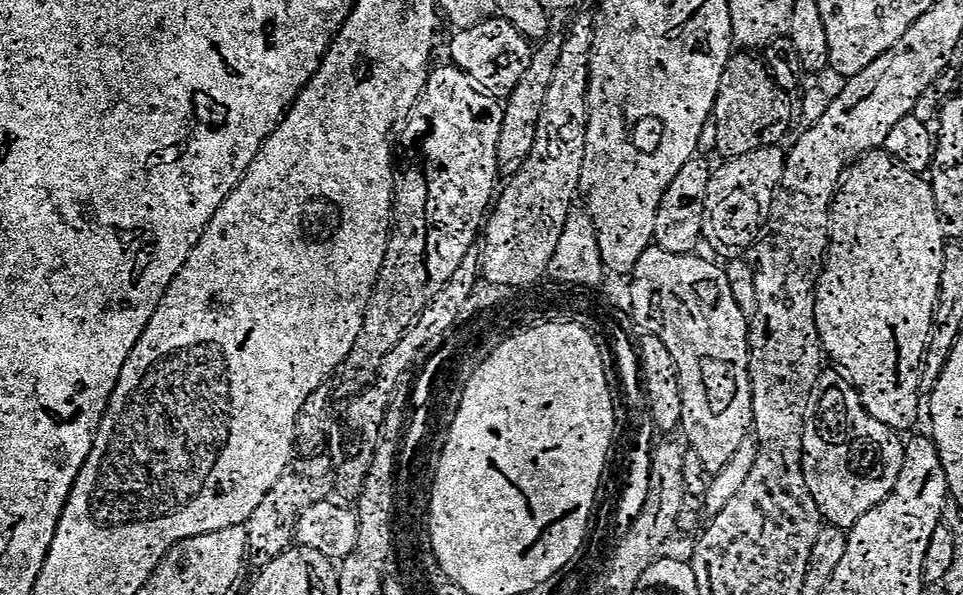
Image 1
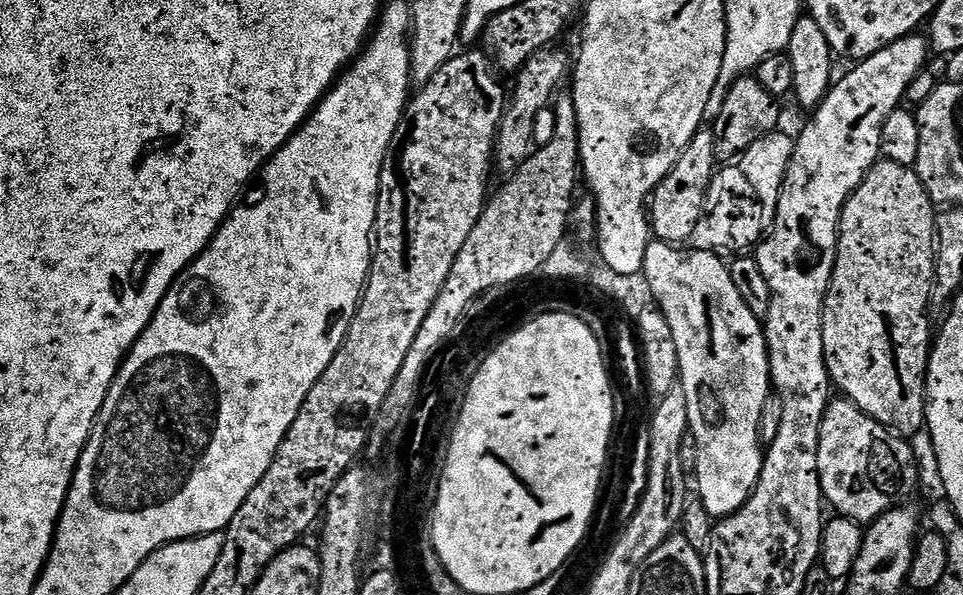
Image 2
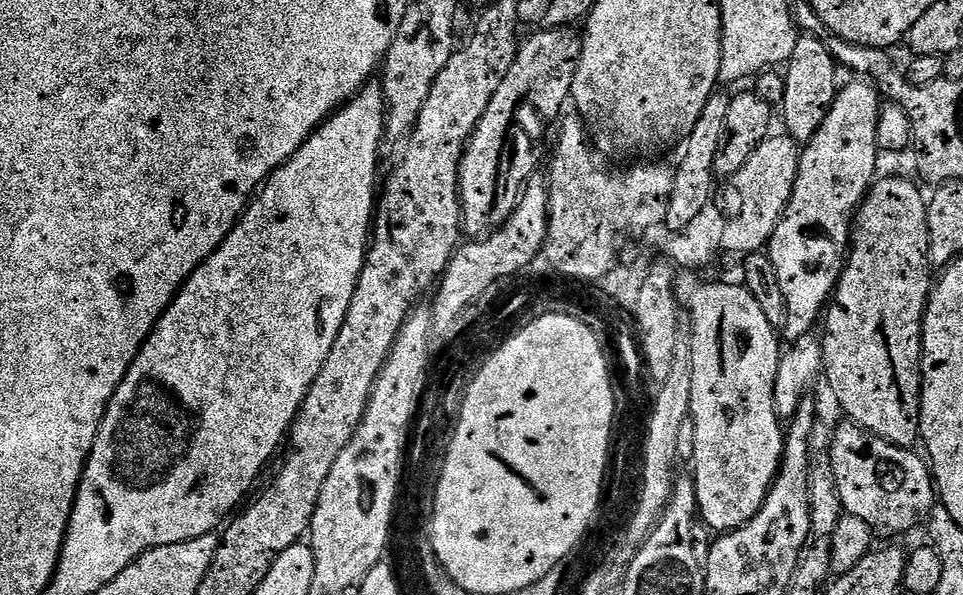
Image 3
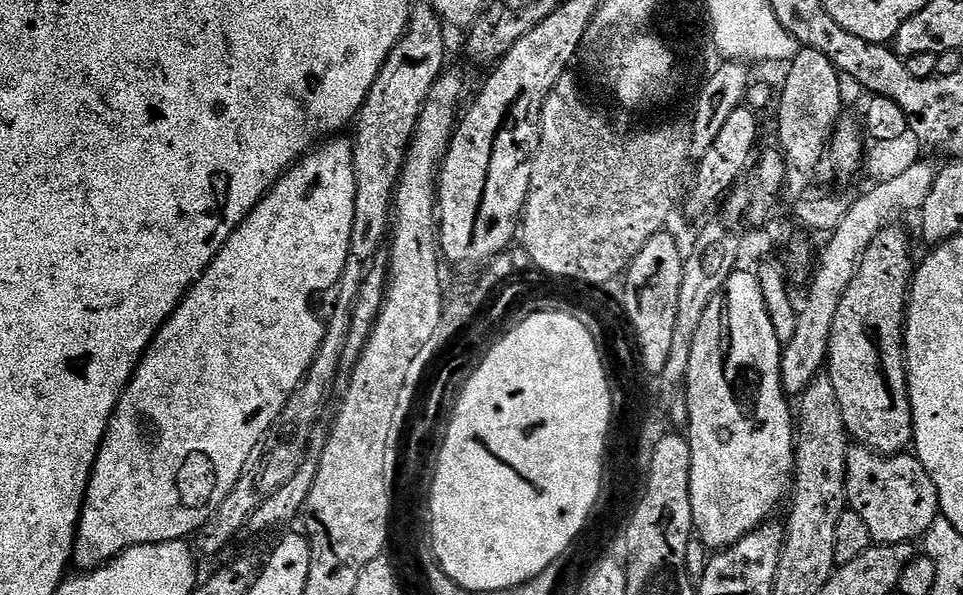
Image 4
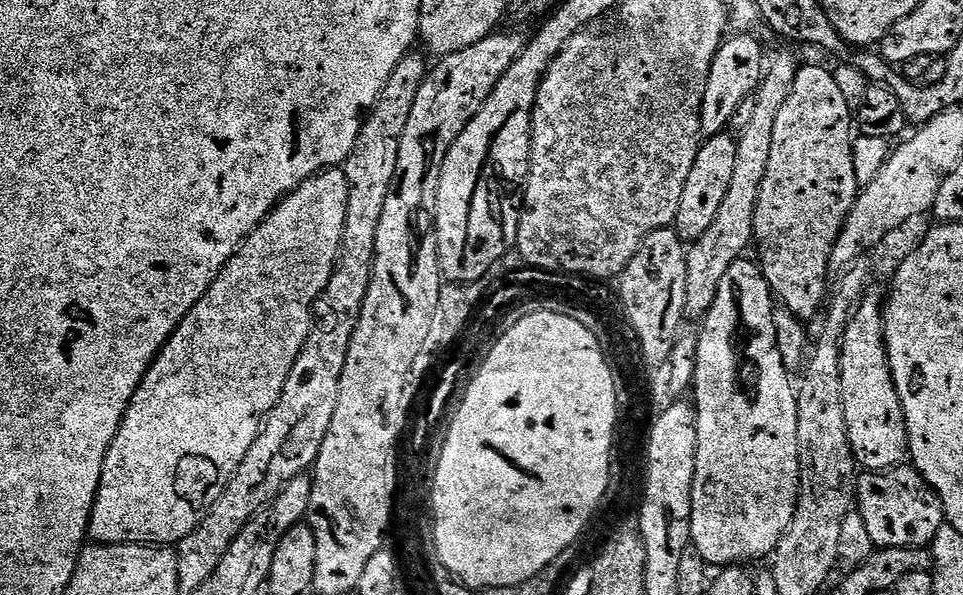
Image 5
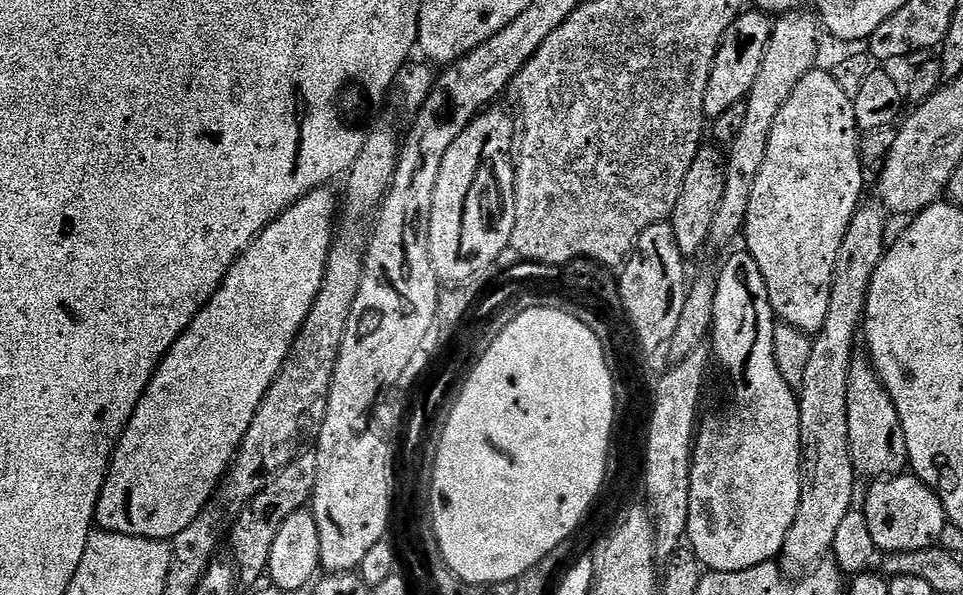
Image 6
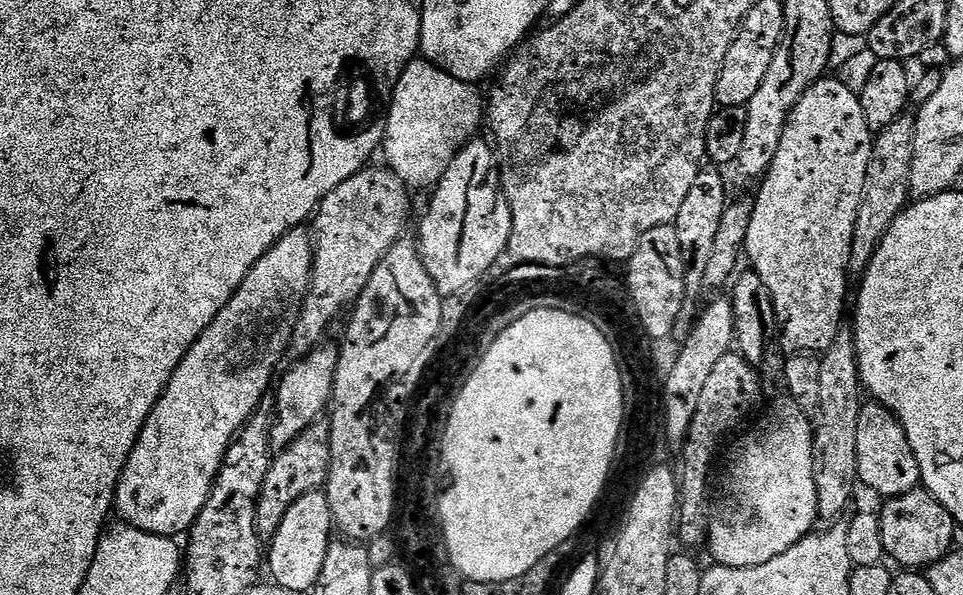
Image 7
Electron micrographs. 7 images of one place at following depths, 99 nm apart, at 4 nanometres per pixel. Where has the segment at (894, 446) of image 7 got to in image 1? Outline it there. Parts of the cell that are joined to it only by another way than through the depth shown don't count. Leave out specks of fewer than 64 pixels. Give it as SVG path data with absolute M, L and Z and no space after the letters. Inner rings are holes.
M877 150L861 156L855 164L849 167L846 179L841 183L835 200L832 201L830 213L830 243L828 254L824 262L824 271L820 273L820 280L816 283L816 325L820 331L820 342L823 351L833 360L835 367L852 381L856 391L860 394L860 401L878 422L890 426L897 434L911 433L916 423L922 416L922 365L928 354L928 340L932 337L932 319L936 313L936 303L940 297L940 279L944 265L946 251L946 233L944 222L941 220L936 203L934 190L931 183L923 175L912 173L910 169L900 164L894 157L889 156L884 150Z

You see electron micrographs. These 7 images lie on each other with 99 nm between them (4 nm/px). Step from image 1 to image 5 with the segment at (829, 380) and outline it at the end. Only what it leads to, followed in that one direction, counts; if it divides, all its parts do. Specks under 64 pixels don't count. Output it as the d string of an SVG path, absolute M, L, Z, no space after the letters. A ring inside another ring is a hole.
M897 466L887 472L865 471L856 486L856 504L877 549L927 549L946 522L940 495L912 466Z

